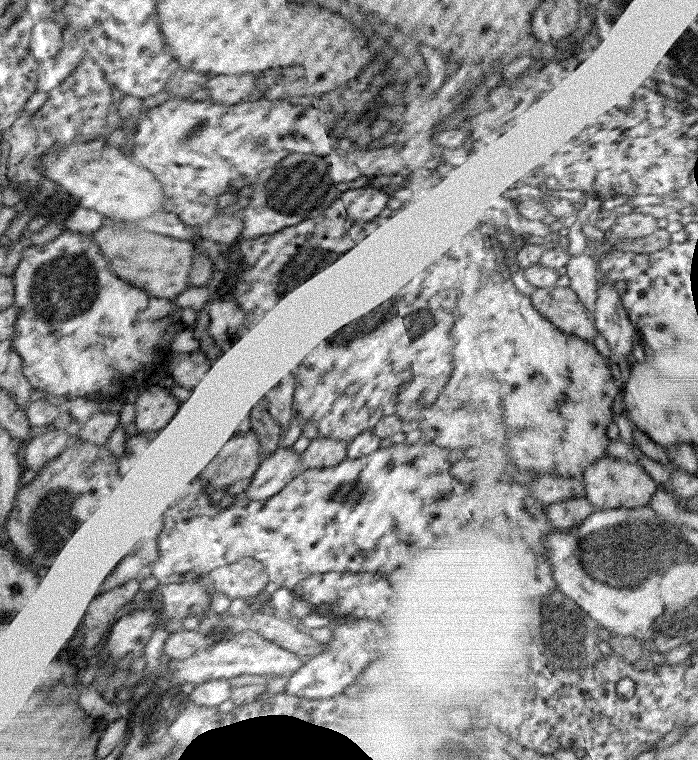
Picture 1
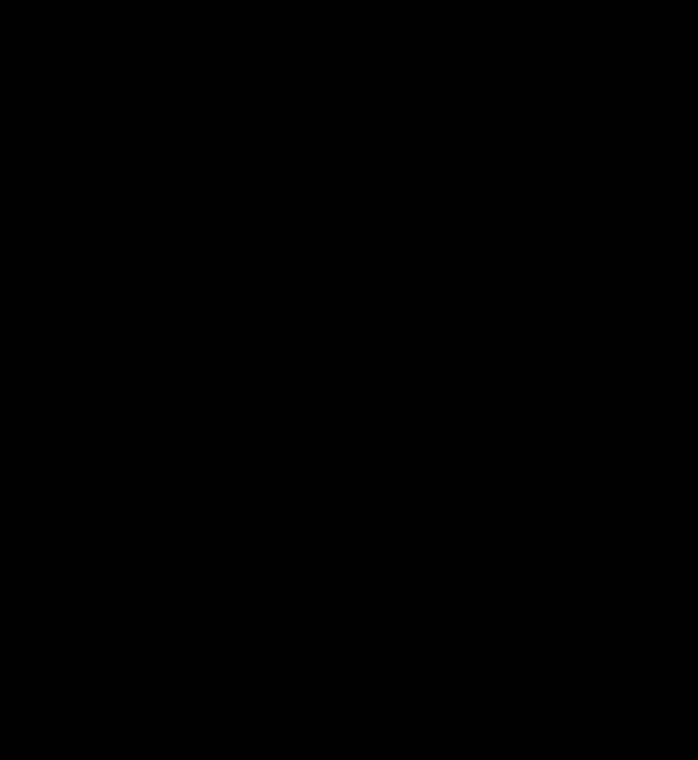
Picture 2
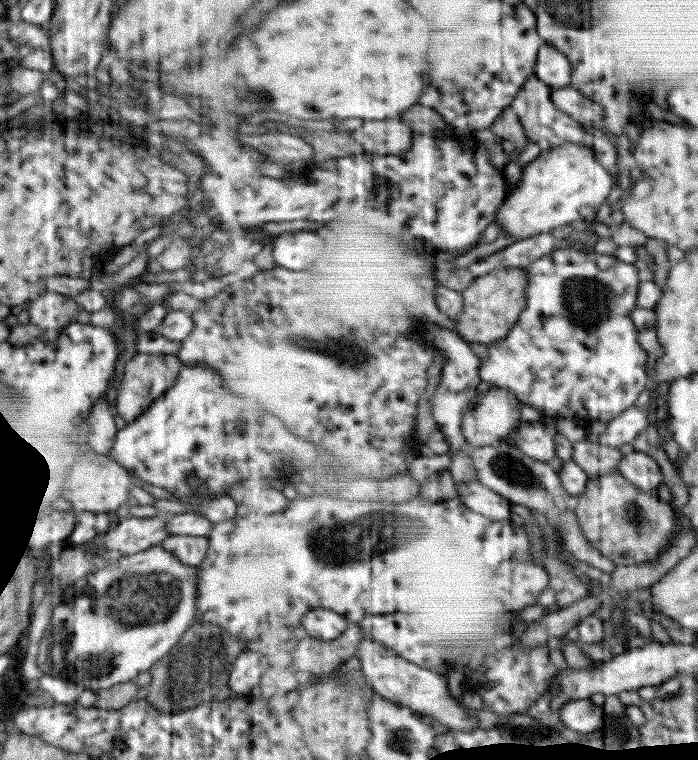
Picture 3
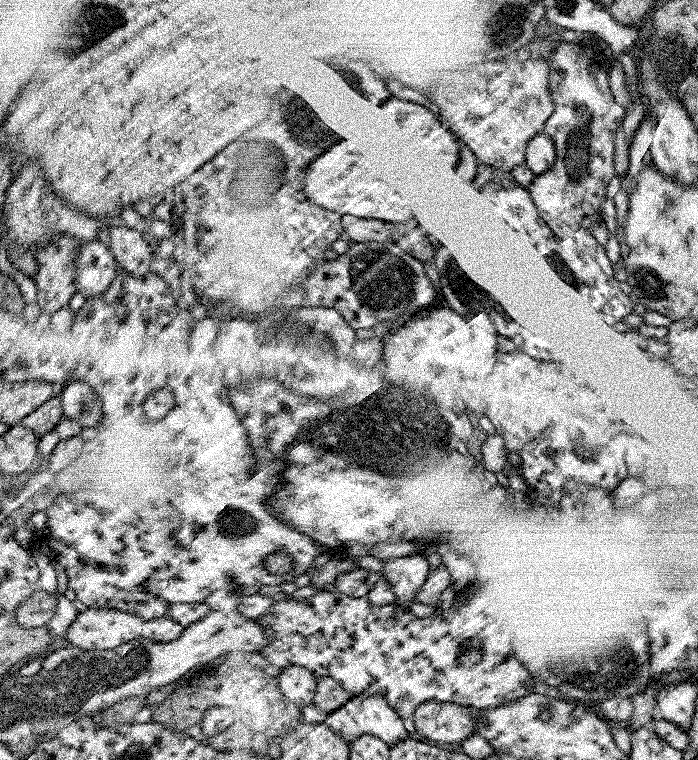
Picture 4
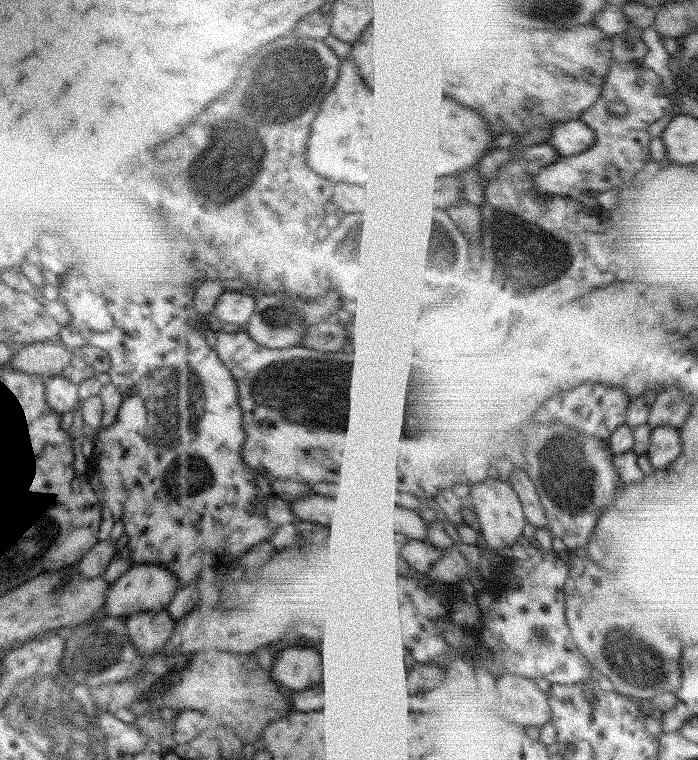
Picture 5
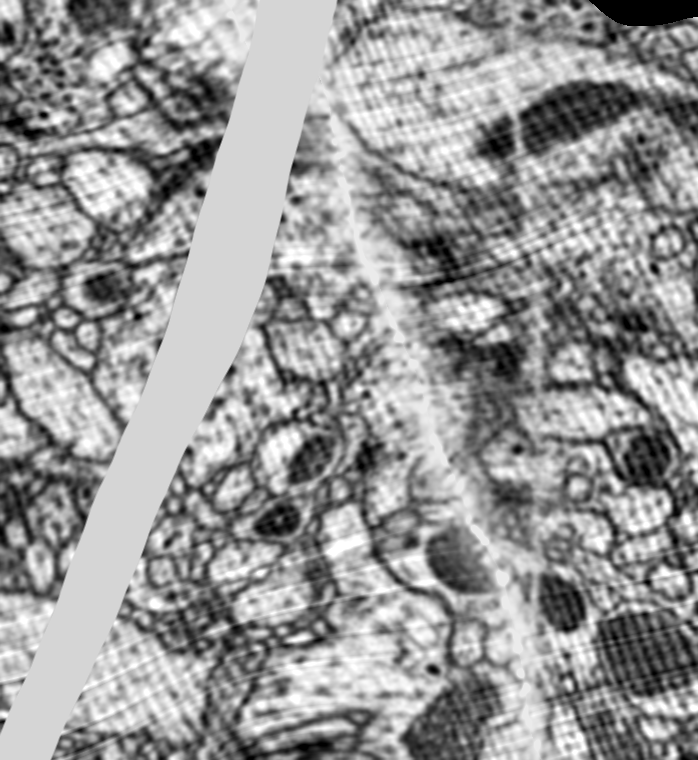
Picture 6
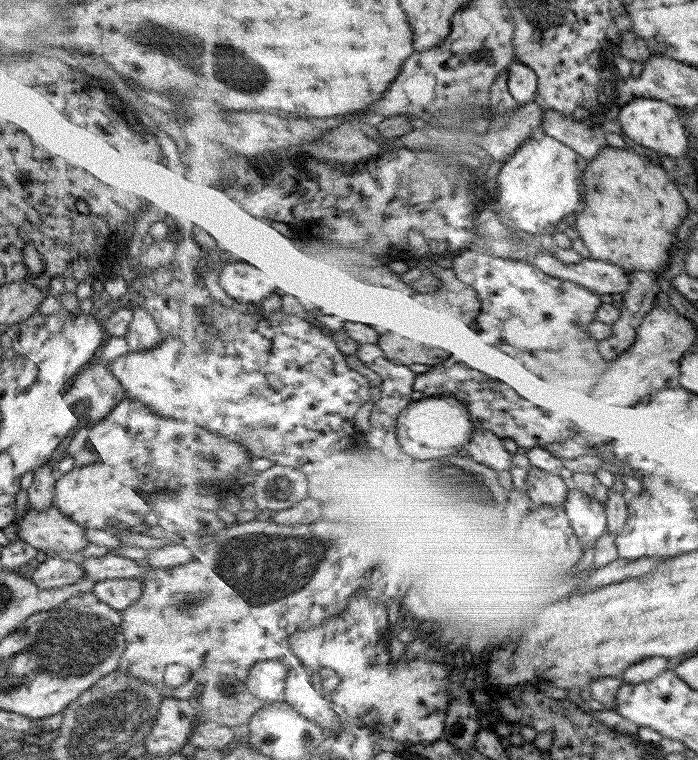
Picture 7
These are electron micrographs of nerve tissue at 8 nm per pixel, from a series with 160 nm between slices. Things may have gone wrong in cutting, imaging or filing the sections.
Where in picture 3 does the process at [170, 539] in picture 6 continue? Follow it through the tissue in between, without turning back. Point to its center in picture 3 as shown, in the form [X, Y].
[596, 460]

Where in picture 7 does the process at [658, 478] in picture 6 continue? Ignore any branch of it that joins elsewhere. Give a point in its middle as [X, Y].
[91, 395]

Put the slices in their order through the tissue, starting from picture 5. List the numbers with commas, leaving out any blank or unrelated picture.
5, 4, 1, 3, 7, 6

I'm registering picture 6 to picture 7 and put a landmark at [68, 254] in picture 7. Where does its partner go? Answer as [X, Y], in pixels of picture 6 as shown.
[672, 297]

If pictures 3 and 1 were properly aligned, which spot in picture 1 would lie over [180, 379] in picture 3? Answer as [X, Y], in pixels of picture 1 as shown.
[532, 323]

